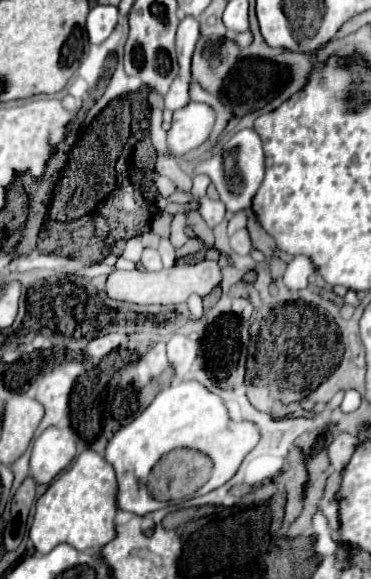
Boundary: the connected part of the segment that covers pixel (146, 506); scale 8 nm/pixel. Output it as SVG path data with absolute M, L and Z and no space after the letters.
M183 382L179 386L169 386L161 390L155 400L131 424L115 432L115 436L107 444L105 460L115 468L117 476L117 508L143 516L169 504L153 498L145 486L149 470L153 470L153 466L165 454L169 454L169 450L191 448L205 454L213 462L209 480L201 490L197 490L197 496L201 496L223 486L237 472L241 460L255 448L257 440L259 432L255 424L231 422L227 418L223 400L203 388L199 382Z

